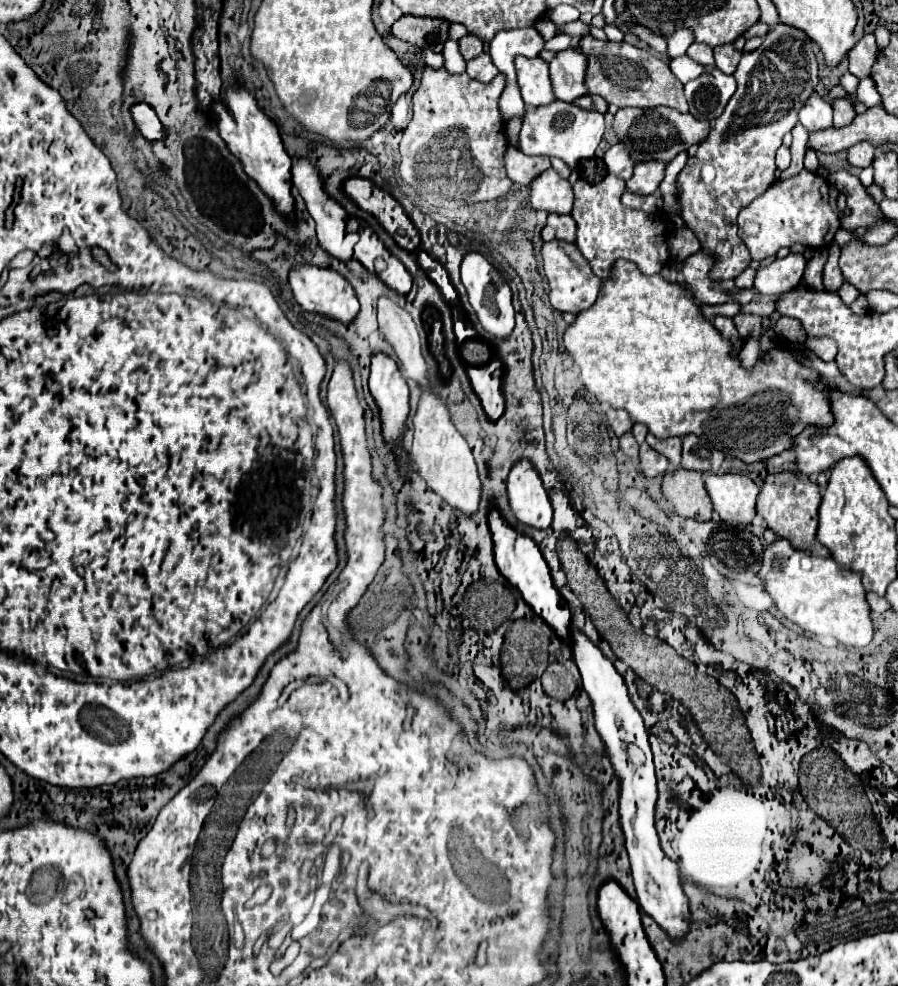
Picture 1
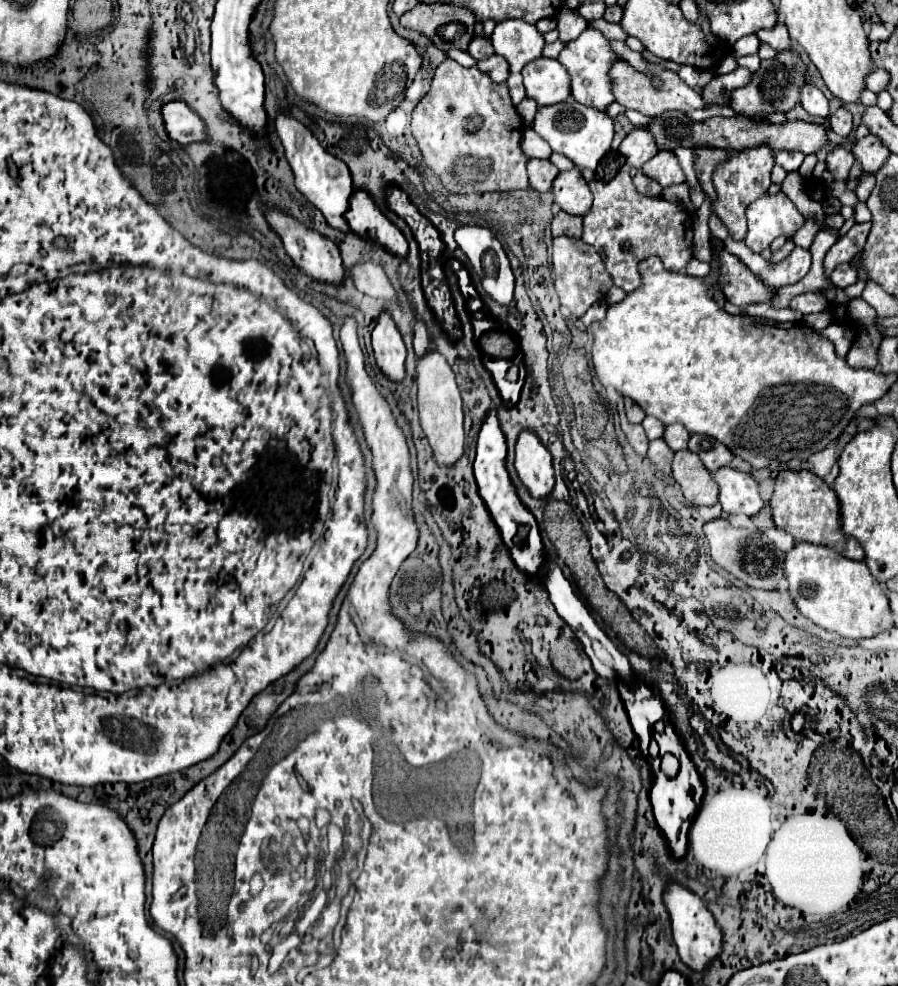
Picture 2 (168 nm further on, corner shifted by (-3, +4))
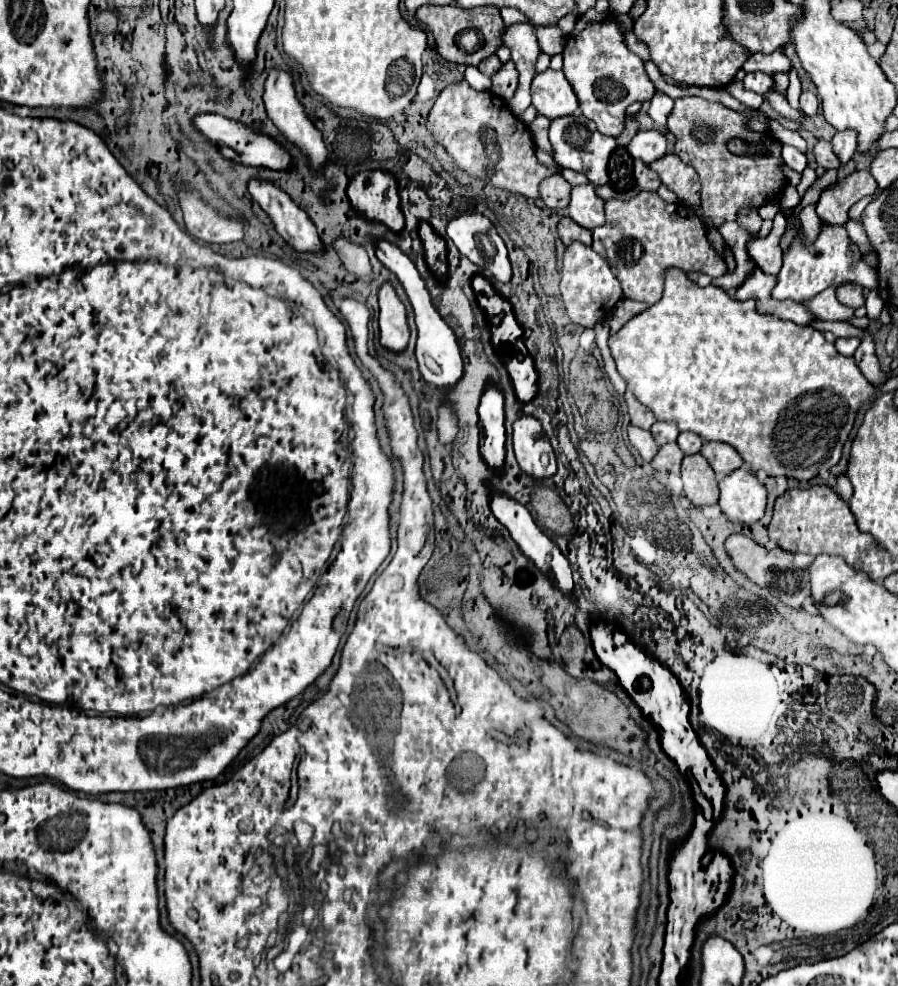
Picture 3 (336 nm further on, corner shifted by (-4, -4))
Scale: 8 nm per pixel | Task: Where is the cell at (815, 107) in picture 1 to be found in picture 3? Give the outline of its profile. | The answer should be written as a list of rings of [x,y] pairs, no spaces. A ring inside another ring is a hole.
[[[803,92],[801,94],[801,110],[807,114],[807,116],[815,116],[817,114],[817,108],[819,108],[819,100],[813,92]]]

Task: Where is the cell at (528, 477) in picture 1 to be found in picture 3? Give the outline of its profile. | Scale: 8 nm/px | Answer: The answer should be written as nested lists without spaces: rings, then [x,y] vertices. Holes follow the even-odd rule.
[[[521,416],[519,420],[515,420],[513,446],[521,470],[527,472],[531,478],[543,480],[557,472],[553,448],[537,418]]]

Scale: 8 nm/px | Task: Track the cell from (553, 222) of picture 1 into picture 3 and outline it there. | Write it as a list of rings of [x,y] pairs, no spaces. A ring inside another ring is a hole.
[[[567,216],[561,218],[561,222],[559,222],[559,236],[561,236],[561,240],[563,240],[565,246],[569,246],[575,240],[579,240],[583,244],[591,244],[591,230],[579,226],[577,222],[573,222]]]

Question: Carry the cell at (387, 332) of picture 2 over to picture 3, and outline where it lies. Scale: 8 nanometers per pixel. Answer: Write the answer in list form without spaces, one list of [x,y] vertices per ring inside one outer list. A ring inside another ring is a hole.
[[[389,282],[381,284],[379,288],[379,308],[381,308],[379,312],[381,346],[395,352],[403,352],[409,342],[411,330],[407,324],[407,310]]]

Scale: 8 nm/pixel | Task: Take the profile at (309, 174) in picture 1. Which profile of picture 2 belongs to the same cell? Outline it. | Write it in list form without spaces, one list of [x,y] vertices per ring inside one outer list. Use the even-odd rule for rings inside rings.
[[[278,116],[276,122],[276,134],[284,146],[284,152],[286,152],[286,158],[288,158],[288,164],[294,172],[294,178],[296,178],[296,188],[304,194],[304,198],[308,202],[312,202],[312,206],[316,206],[316,210],[320,210],[326,218],[326,222],[348,234],[350,232],[350,226],[346,224],[346,220],[342,218],[342,214],[348,210],[348,200],[352,196],[352,178],[350,178],[350,172],[346,168],[346,164],[342,160],[338,160],[336,156],[328,154],[320,142],[312,136],[312,132],[300,124],[298,120],[290,118],[290,116]]]

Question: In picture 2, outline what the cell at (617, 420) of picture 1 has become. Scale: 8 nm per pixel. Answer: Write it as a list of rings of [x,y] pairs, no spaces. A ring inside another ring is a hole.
[[[630,398],[624,400],[624,404],[626,404],[626,418],[628,418],[632,424],[640,424],[640,422],[644,420],[644,412],[642,412],[642,408],[636,406]]]

